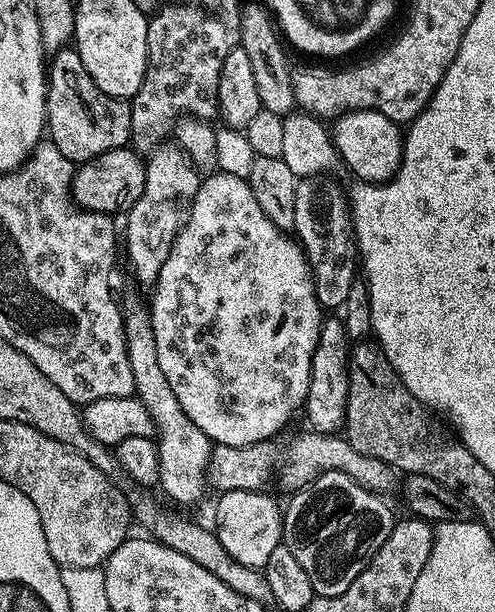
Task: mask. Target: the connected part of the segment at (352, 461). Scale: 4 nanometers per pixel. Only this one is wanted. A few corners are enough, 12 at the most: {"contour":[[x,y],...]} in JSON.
{"contour":[[337,433],[300,435],[282,482],[301,490],[340,472],[383,492],[392,468]]}

